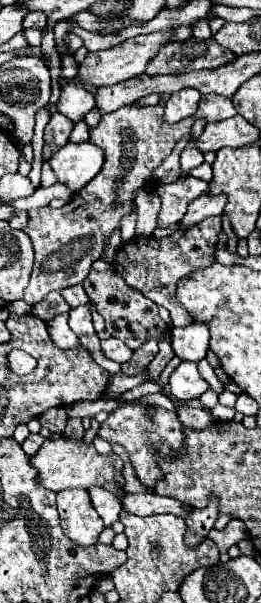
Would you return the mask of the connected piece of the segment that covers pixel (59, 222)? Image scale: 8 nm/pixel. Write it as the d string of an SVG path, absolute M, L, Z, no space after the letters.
M205 94L201 96L197 114L193 118L185 118L185 122L165 126L165 122L161 122L161 114L163 106L123 106L113 114L101 116L99 126L89 132L89 140L105 150L105 164L101 172L63 208L53 210L43 206L29 210L29 222L23 228L35 248L35 266L23 298L29 306L41 302L51 290L63 290L67 286L81 284L87 278L91 264L99 260L111 232L121 224L127 210L133 208L133 192L151 180L151 172L171 154L173 146L191 130L197 118L219 122L235 116L237 112L229 98Z

